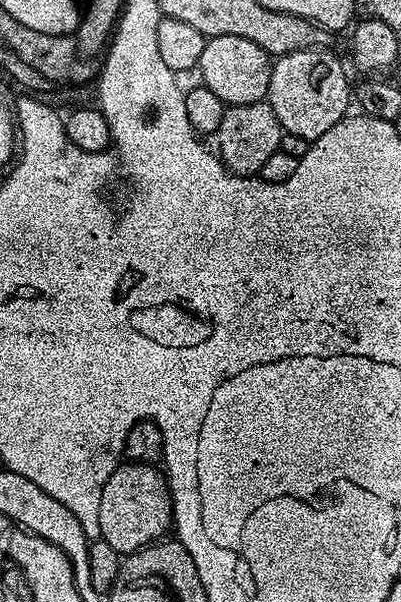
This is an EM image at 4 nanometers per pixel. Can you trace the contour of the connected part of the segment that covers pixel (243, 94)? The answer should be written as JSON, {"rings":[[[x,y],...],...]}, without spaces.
{"rings":[[[211,36],[203,46],[199,65],[200,83],[211,90],[211,94],[217,95],[226,106],[250,104],[268,97],[272,69],[269,53],[255,46],[255,42],[247,42],[247,38],[234,36]]]}

